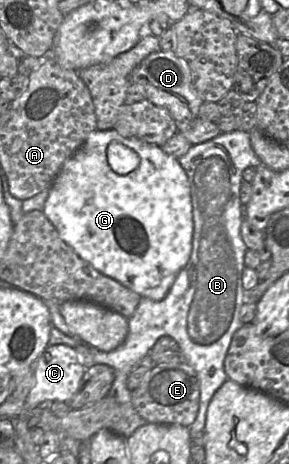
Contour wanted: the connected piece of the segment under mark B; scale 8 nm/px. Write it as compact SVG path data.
M240 130L221 133L209 141L193 145L177 160L186 172L190 184L194 231L190 259L178 273L167 296L161 301L142 297L136 311L128 318L125 341L109 352L101 351L74 337L75 334L60 314L60 305L45 302L50 310L52 326L72 337L75 346L83 343L91 351L96 364L113 368L114 381L108 395L121 407L127 423L127 432L122 435L125 439L146 423L131 403L127 378L141 362L149 361L151 348L162 336L172 337L179 344L185 362L197 373L200 405L195 421L189 426L191 439L204 432L208 406L216 391L228 379L224 360L232 337L244 325L240 320L240 309L244 304L242 274L248 248L241 237L243 217L240 187L244 170L249 167L257 168L262 162L250 145L249 132Z

